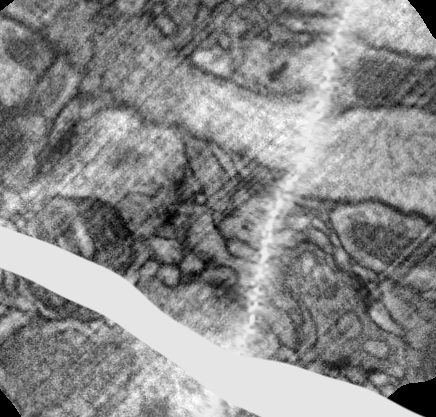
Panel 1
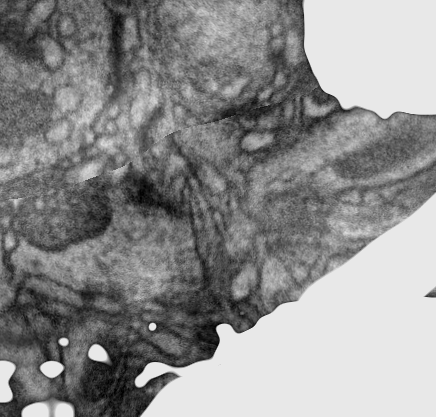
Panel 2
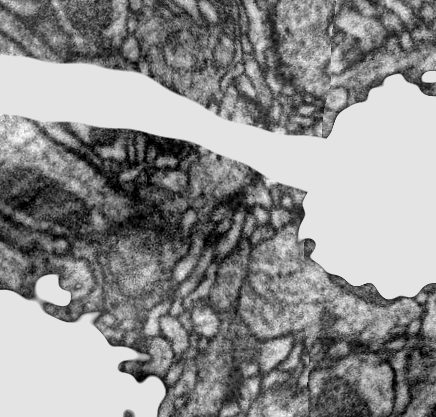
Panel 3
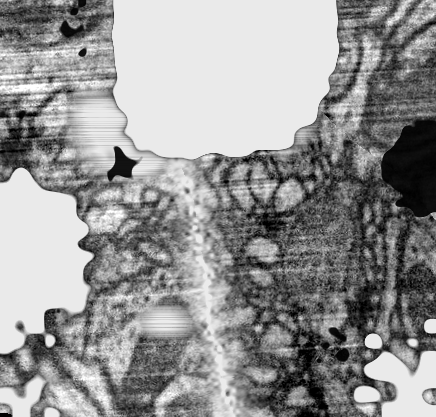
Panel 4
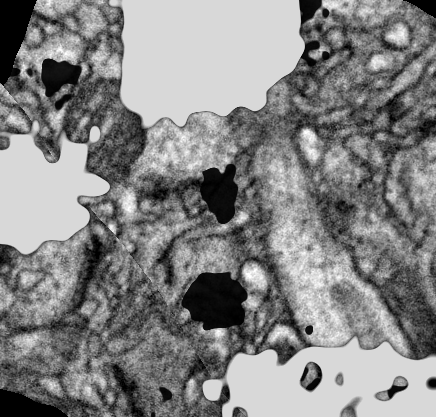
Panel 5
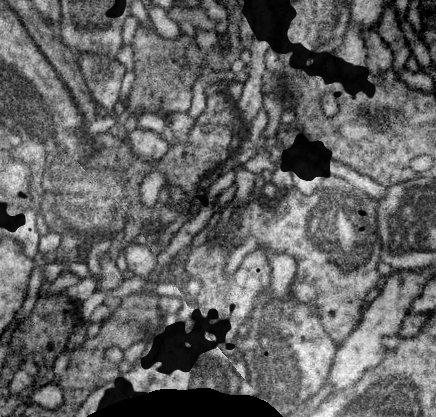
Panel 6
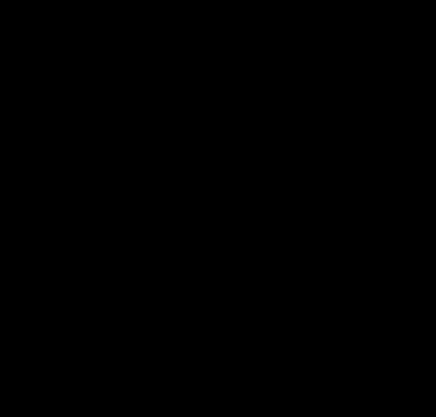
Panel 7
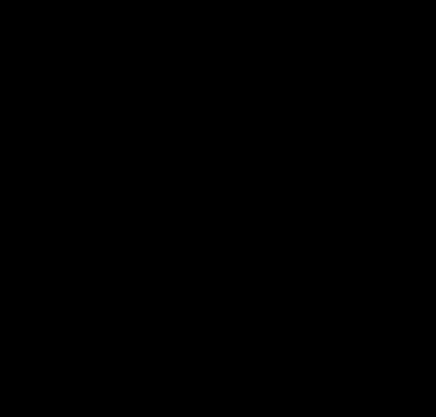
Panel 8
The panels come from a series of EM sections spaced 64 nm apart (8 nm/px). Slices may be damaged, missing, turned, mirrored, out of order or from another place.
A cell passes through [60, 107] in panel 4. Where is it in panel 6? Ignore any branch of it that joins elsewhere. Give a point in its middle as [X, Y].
[379, 56]

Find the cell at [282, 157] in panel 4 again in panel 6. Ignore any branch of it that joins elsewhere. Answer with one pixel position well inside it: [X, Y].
[165, 69]

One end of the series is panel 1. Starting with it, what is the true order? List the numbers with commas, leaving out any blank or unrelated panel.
1, 5, 2, 3, 6, 4

